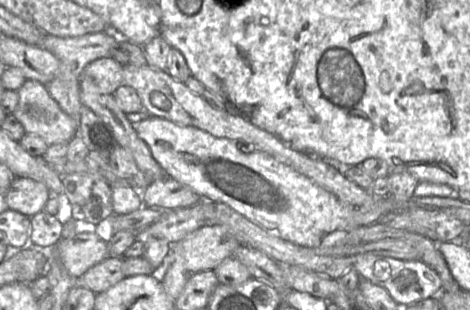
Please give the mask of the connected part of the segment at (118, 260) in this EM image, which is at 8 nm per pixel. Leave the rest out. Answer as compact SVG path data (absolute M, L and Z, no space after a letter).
M107 257L88 269L78 279L78 284L87 287L95 294L106 291L125 278L122 271L123 260L124 257Z

